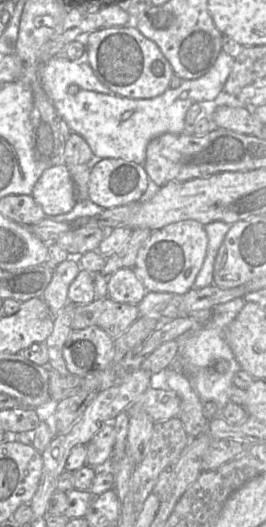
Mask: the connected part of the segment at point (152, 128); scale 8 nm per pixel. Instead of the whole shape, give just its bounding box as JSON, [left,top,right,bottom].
[41,52,235,167]

